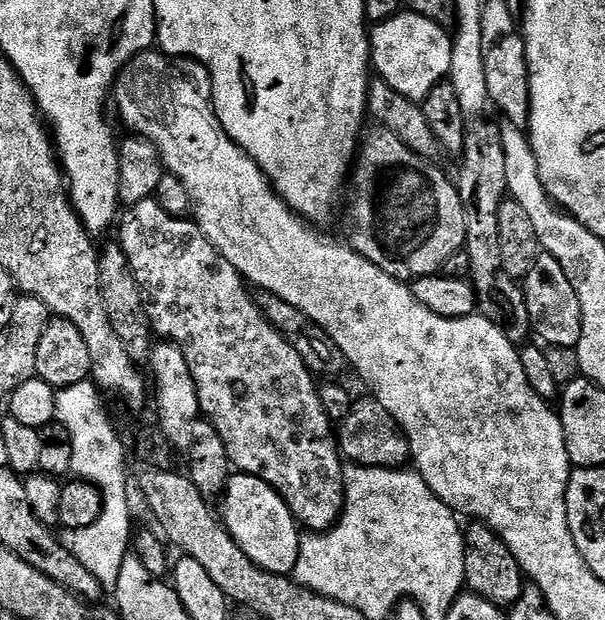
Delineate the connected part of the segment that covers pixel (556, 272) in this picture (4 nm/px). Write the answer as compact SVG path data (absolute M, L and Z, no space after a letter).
M541 252L534 267L530 267L530 271L522 278L522 288L531 332L537 333L545 346L575 350L582 339L582 303L578 303L578 291L574 291L574 283L566 279L562 263L558 263L558 259L554 259L550 254Z

